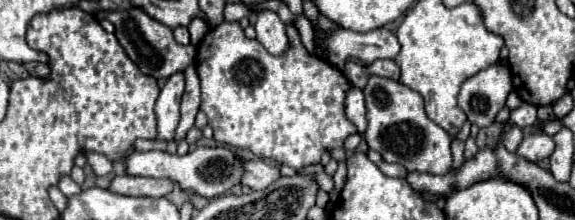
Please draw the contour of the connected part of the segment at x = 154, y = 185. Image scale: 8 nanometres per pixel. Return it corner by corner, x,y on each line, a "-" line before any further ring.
116,176
108,190
114,194
126,194
126,196
166,196
172,190
172,180
168,178
144,178
144,176

